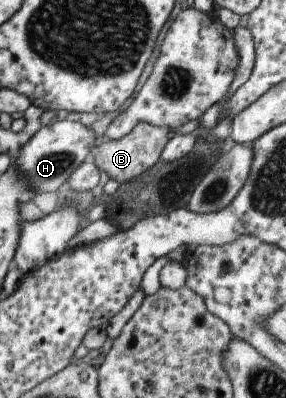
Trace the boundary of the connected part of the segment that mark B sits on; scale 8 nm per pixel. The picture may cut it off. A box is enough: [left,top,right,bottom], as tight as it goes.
[92,123,172,183]

